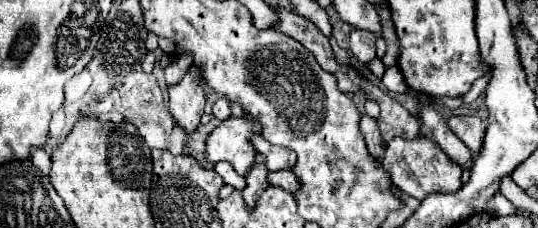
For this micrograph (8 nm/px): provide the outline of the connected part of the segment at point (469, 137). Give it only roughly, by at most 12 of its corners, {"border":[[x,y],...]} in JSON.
{"border":[[452,115],[450,131],[478,153],[484,143],[484,121],[476,115]]}

